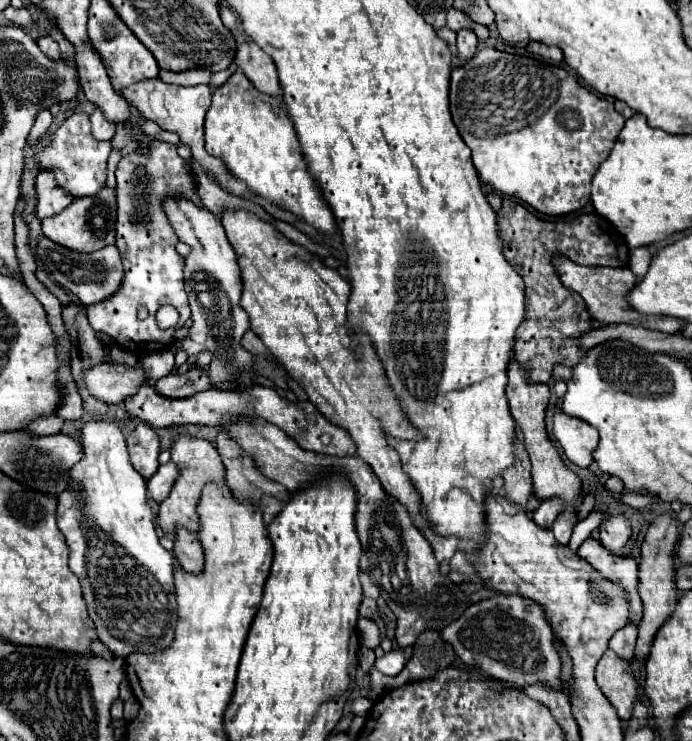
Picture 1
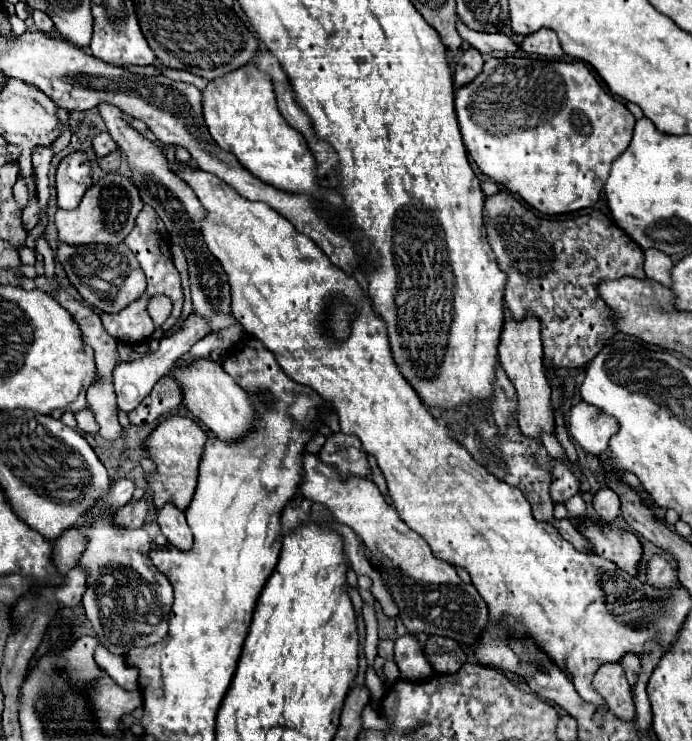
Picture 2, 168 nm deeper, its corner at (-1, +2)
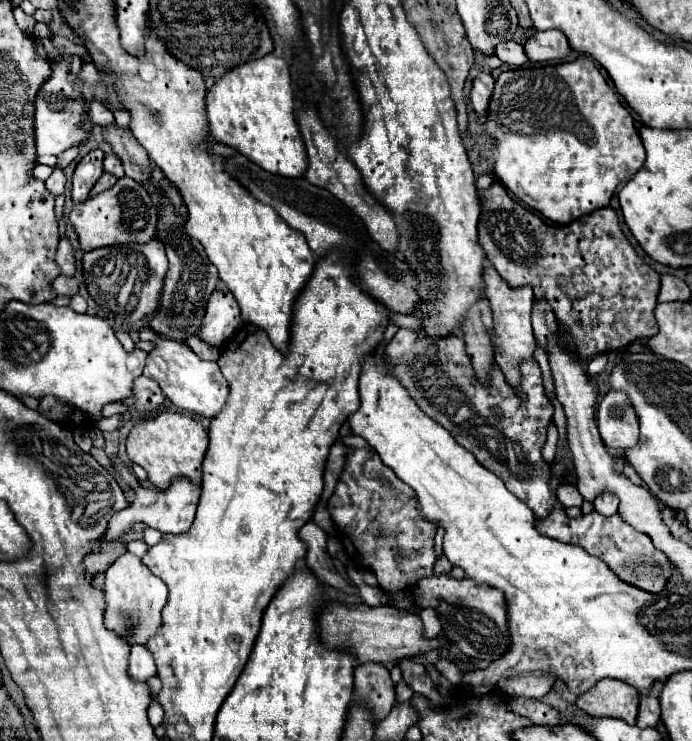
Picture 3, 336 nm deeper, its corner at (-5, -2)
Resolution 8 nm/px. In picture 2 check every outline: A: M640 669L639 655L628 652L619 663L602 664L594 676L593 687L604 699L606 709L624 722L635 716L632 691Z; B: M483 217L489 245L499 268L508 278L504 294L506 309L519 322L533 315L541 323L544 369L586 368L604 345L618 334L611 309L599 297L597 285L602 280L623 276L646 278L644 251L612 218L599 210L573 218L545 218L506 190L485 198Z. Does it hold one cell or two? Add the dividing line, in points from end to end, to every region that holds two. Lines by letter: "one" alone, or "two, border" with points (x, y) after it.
A: two, border (617, 663), (622, 668), (626, 680), (632, 687)
B: one

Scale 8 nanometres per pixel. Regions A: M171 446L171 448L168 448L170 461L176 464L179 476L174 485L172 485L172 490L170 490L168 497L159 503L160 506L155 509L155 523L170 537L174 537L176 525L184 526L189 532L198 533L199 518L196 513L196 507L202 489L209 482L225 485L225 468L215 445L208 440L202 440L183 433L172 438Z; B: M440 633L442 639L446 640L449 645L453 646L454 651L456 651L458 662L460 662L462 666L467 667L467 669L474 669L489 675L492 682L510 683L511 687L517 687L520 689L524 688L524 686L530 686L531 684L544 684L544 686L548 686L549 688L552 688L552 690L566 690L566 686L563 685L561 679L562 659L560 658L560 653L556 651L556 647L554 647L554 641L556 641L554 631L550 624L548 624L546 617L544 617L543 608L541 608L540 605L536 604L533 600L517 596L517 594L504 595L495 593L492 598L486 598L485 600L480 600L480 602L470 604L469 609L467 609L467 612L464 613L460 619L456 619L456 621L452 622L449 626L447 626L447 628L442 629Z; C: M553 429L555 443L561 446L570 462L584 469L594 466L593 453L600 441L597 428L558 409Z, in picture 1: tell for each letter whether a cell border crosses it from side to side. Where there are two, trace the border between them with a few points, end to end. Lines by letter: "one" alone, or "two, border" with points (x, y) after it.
A: one
B: one
C: one

